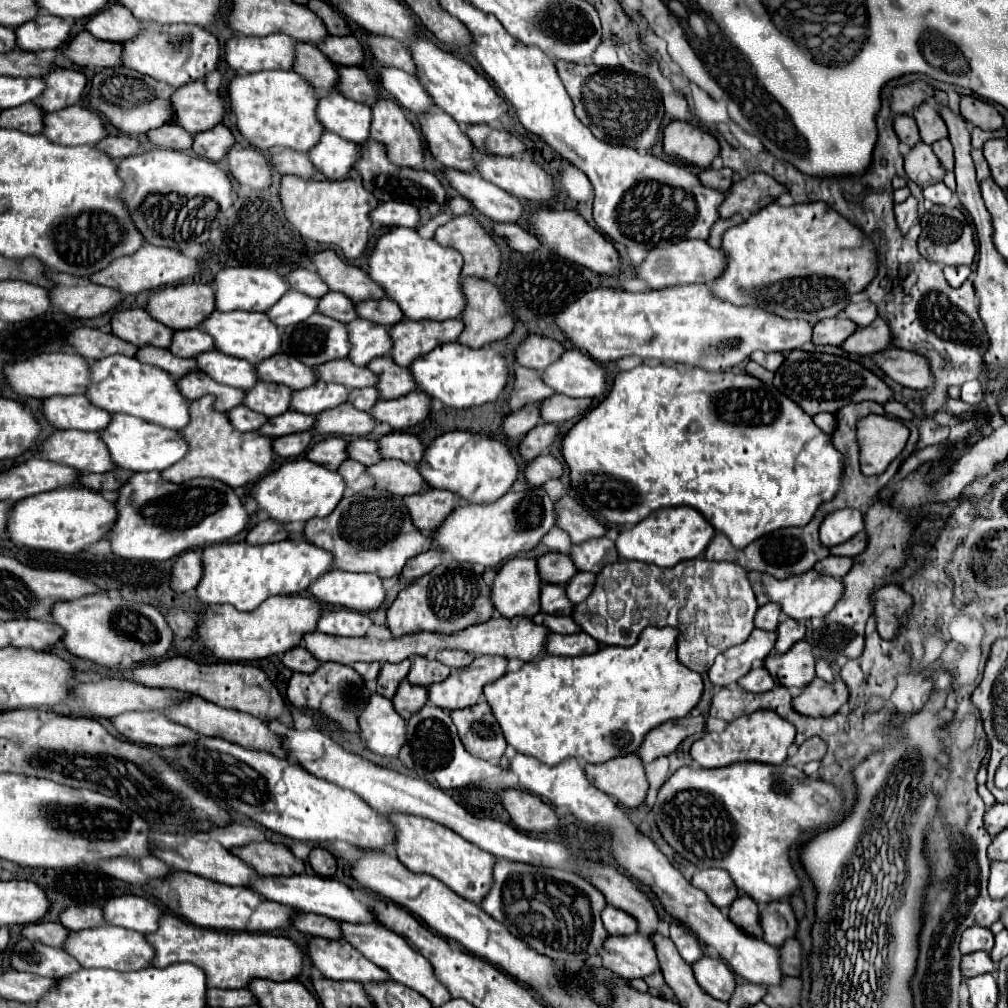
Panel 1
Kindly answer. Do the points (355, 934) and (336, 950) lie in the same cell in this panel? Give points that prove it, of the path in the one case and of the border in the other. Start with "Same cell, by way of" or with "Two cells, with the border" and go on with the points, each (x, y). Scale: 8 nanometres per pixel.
Two cells, with the border (344, 940), (356, 946), (369, 961), (386, 969), (390, 975), (390, 980)

